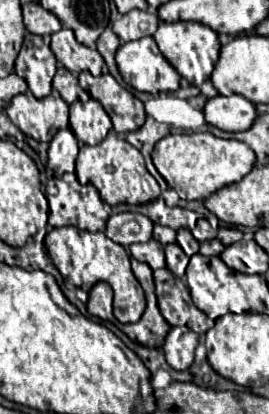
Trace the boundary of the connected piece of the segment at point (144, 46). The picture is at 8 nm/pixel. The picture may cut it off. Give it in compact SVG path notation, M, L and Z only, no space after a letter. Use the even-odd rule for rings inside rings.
M152 36L122 44L116 52L116 64L124 82L138 92L156 96L180 88L180 74L160 54Z

